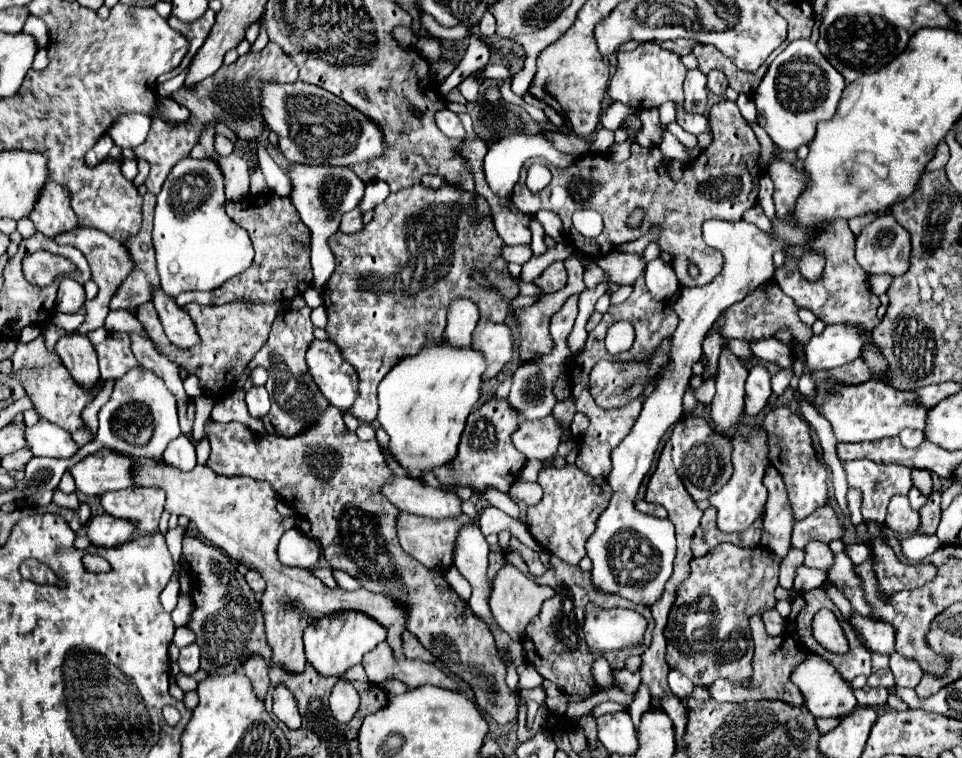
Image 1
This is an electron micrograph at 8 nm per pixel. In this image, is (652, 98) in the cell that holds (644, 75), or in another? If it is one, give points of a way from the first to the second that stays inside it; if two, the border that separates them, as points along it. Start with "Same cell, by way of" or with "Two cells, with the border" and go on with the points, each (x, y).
Same cell, by way of (655, 83)

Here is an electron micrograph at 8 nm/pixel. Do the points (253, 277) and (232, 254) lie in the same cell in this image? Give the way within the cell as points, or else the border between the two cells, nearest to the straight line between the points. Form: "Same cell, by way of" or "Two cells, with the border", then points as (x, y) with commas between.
Two cells, with the border (212, 291), (222, 287), (222, 284), (225, 284), (230, 278), (245, 272), (253, 264), (255, 258), (255, 250), (253, 249), (249, 234), (227, 215)

